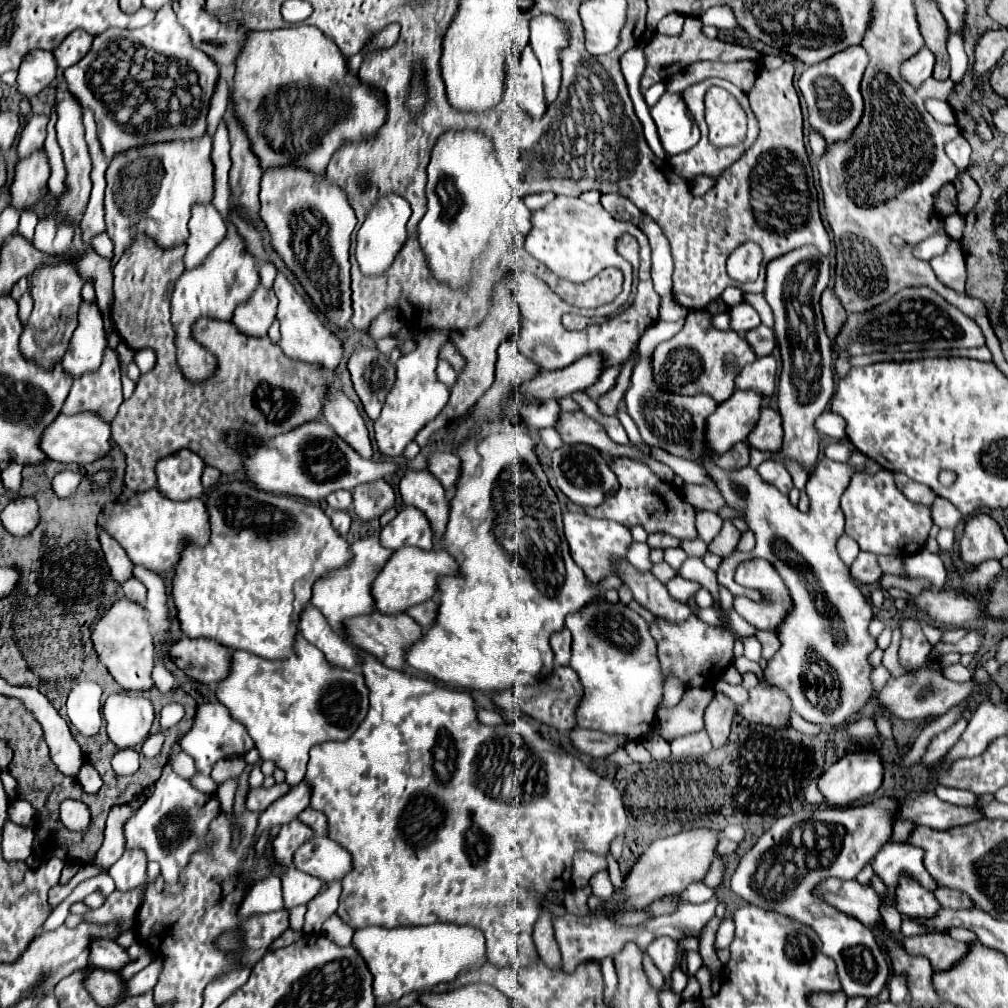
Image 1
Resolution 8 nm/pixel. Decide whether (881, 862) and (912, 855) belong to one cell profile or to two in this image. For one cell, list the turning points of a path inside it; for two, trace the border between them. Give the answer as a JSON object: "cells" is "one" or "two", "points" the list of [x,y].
{"cells":"one","points":[[898,856]]}

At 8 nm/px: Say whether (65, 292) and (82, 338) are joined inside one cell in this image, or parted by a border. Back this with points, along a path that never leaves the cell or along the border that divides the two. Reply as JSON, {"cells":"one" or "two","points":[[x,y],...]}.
{"cells":"two","points":[[61,366],[63,357],[68,352],[71,337],[78,325],[78,312],[82,300]]}

